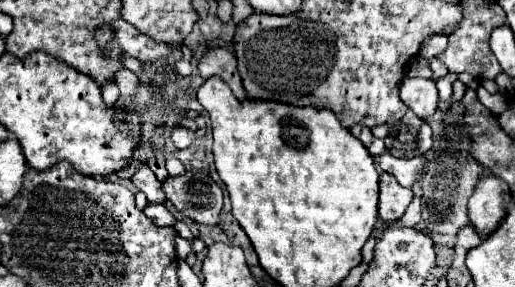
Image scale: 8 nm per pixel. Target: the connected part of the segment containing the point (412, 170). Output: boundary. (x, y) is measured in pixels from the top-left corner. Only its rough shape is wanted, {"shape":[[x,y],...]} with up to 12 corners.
{"shape":[[390,152],[374,158],[400,186],[412,188],[424,176],[428,160],[394,158]]}

